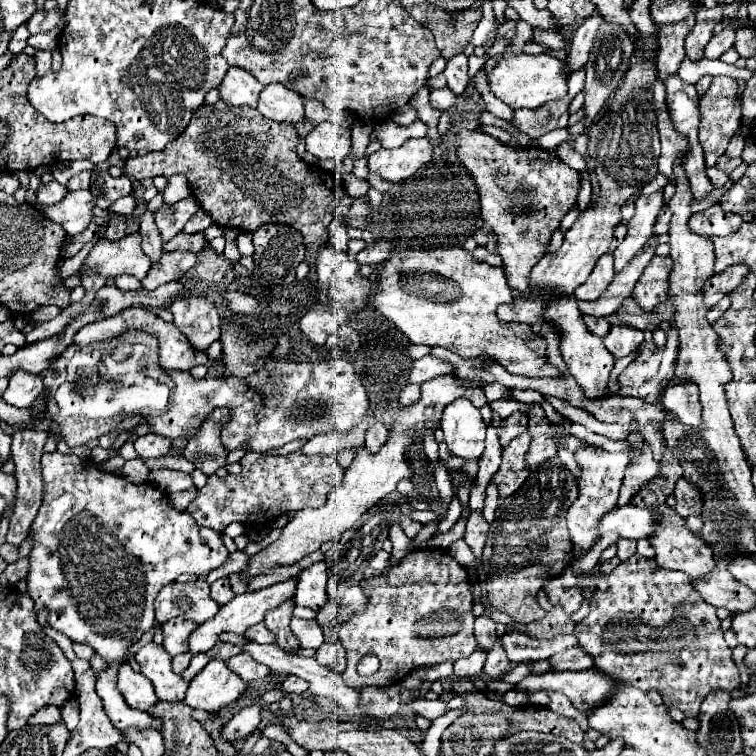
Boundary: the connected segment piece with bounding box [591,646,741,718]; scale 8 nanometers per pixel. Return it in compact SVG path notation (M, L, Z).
M681 648L669 652L649 652L649 654L591 654L595 666L609 674L611 678L631 682L637 688L655 688L661 696L665 706L675 706L685 716L697 718L699 706L707 694L713 690L733 692L741 688L739 668L731 658L731 648Z

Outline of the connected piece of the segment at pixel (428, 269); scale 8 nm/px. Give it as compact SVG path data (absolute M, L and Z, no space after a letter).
M461 246L449 248L419 248L419 250L405 250L405 258L389 258L377 266L377 292L369 296L369 306L393 322L413 344L427 344L427 346L443 346L461 358L479 358L479 356L493 356L501 366L505 366L511 374L521 376L551 376L559 378L557 368L549 366L545 360L545 340L537 336L527 324L501 324L497 320L495 310L499 304L513 300L513 290L505 284L505 274L501 268L475 262L471 252L463 250Z

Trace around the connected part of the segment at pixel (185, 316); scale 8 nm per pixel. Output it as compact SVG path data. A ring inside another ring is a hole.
M185 294L169 306L173 324L187 336L195 352L203 352L221 336L221 318L213 302L203 296Z

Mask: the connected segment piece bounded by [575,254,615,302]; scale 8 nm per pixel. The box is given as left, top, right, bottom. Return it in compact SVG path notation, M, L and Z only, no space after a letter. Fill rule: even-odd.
M603 254L597 260L597 264L595 264L591 276L587 278L587 282L577 288L575 298L577 300L589 300L589 302L597 300L605 292L605 288L613 280L613 276L615 276L615 272L613 272L613 256L611 254Z

